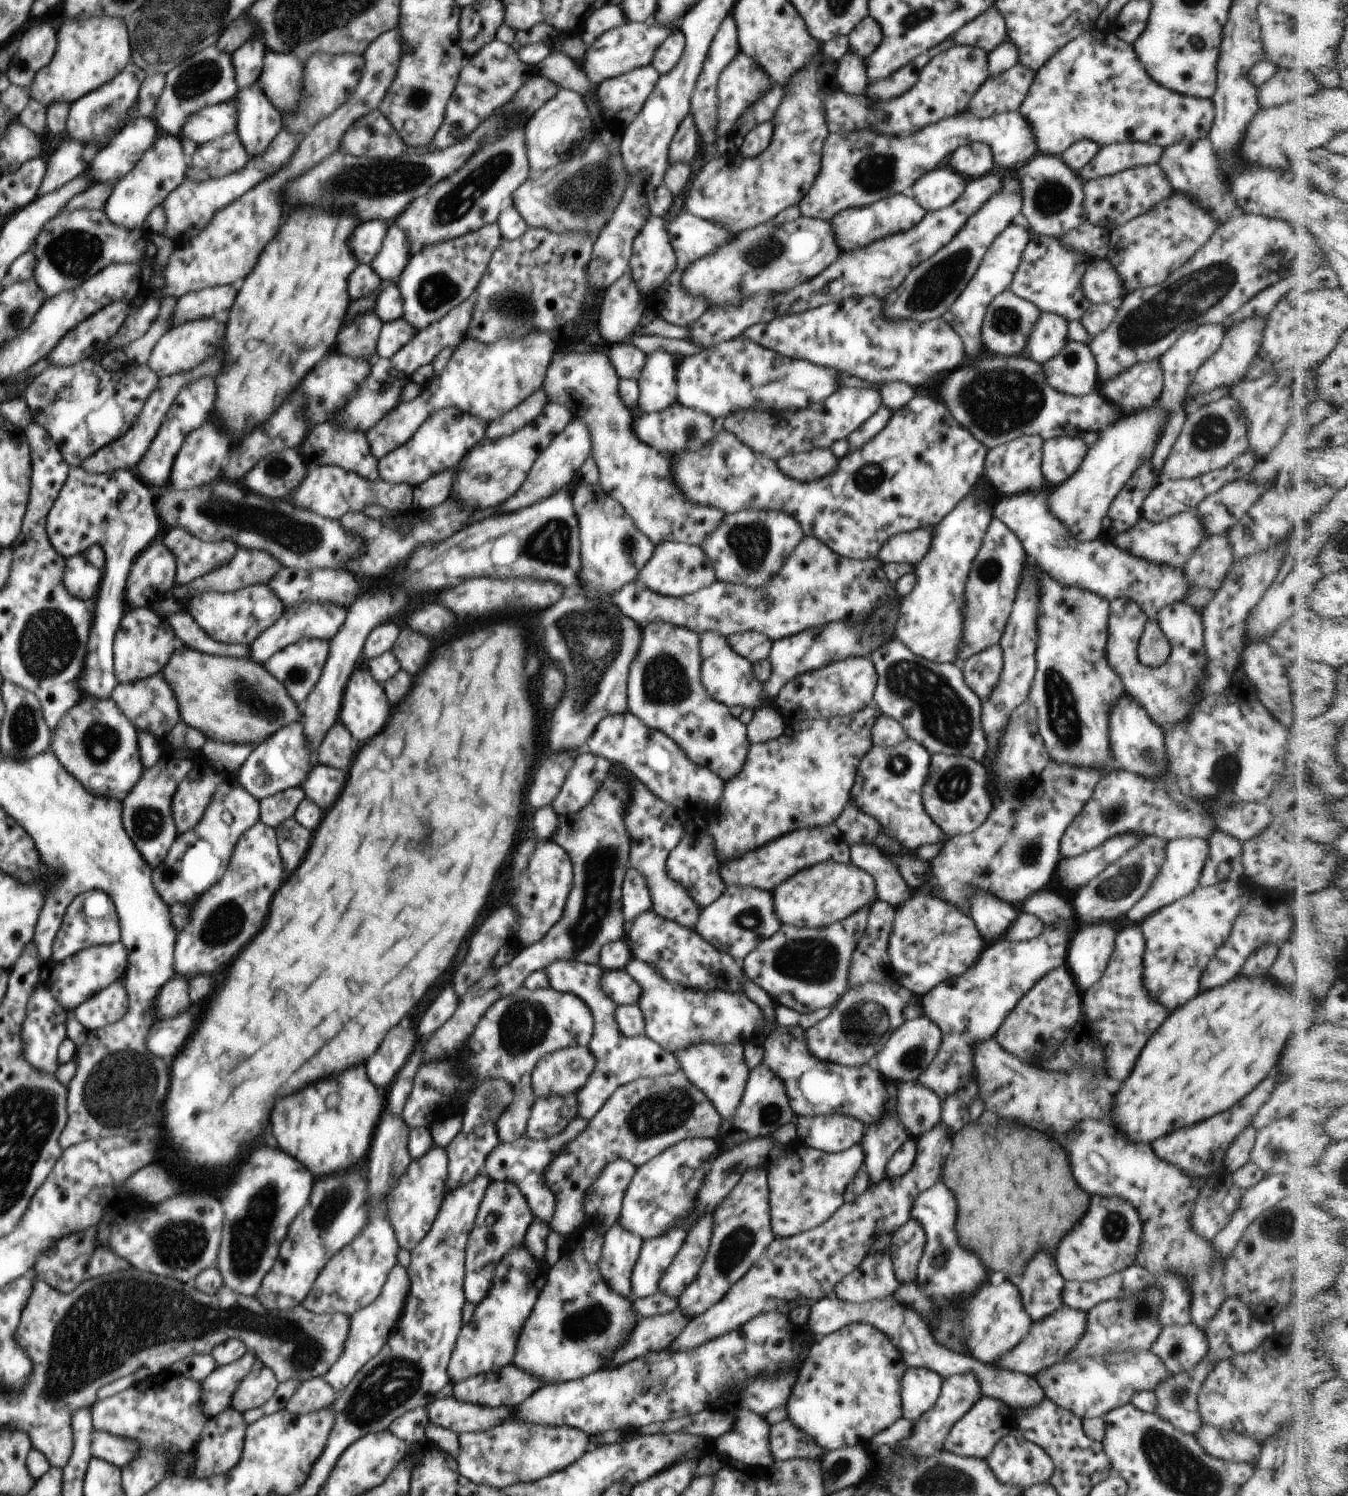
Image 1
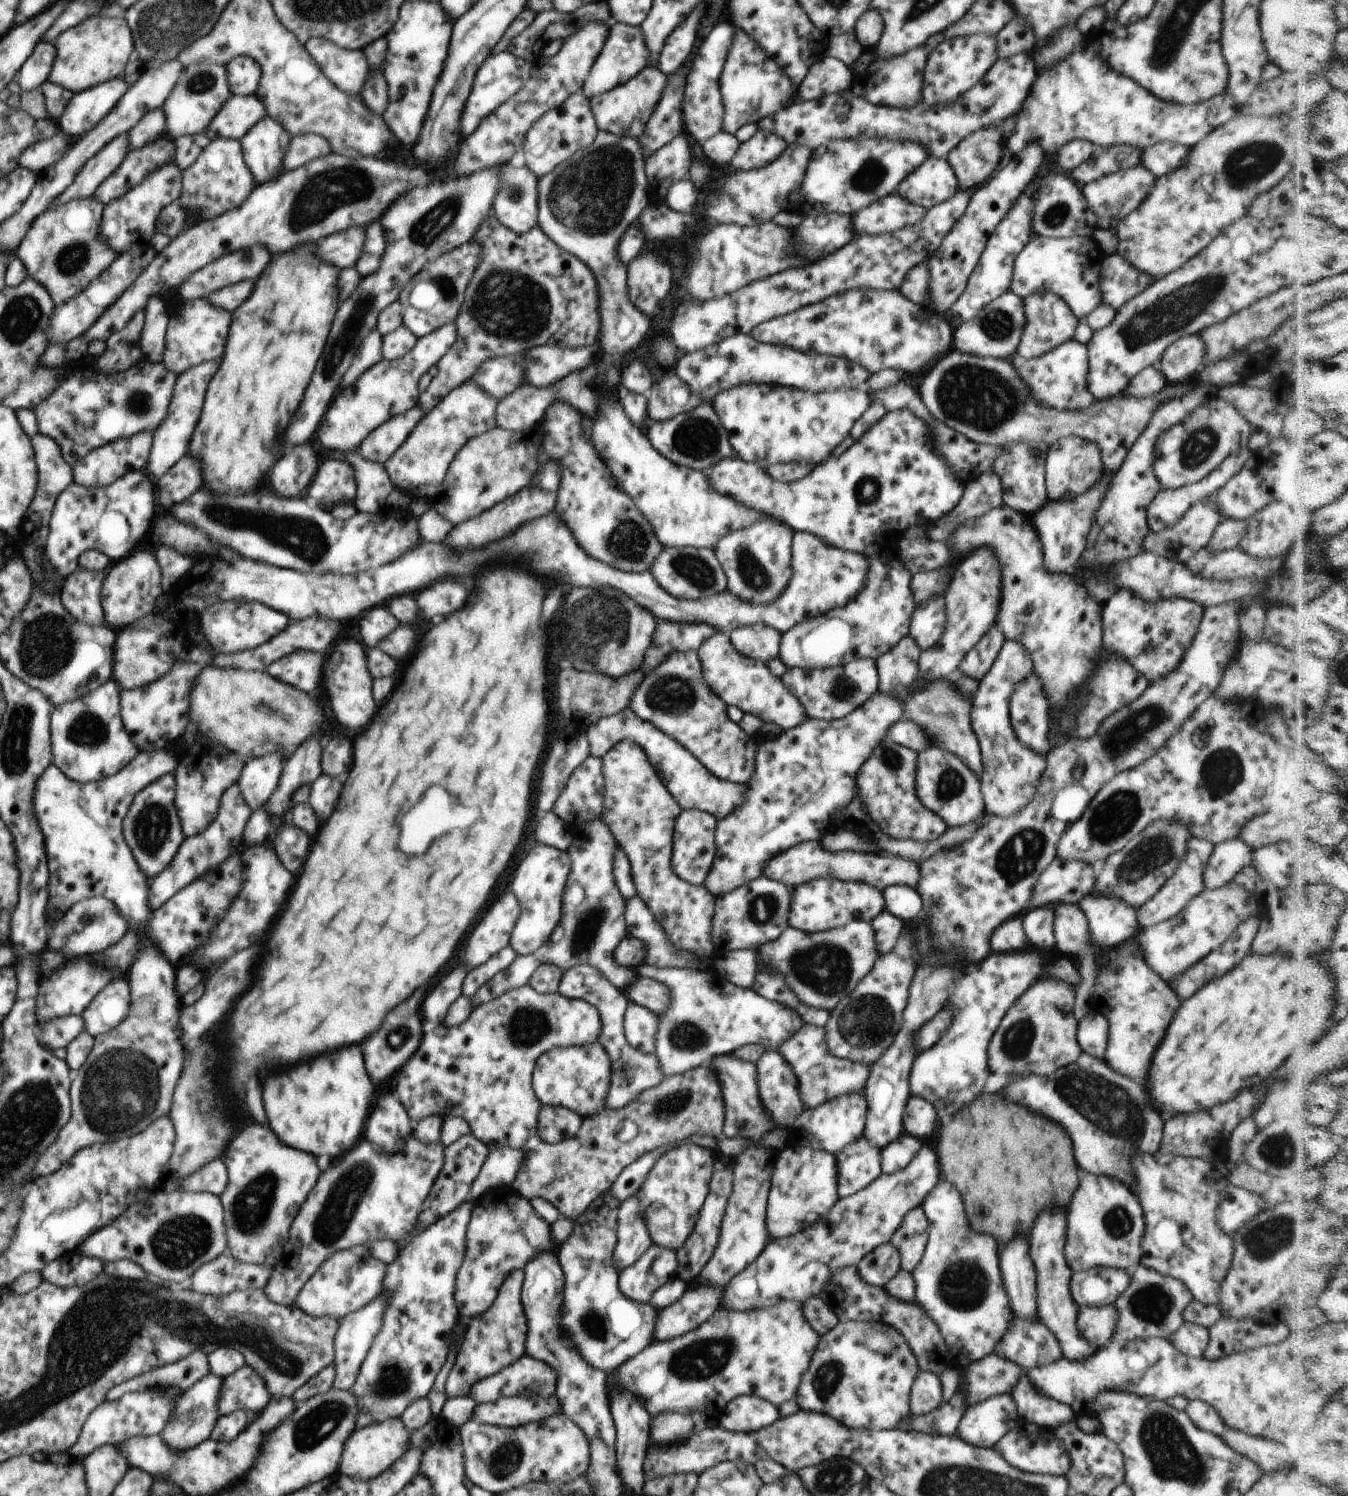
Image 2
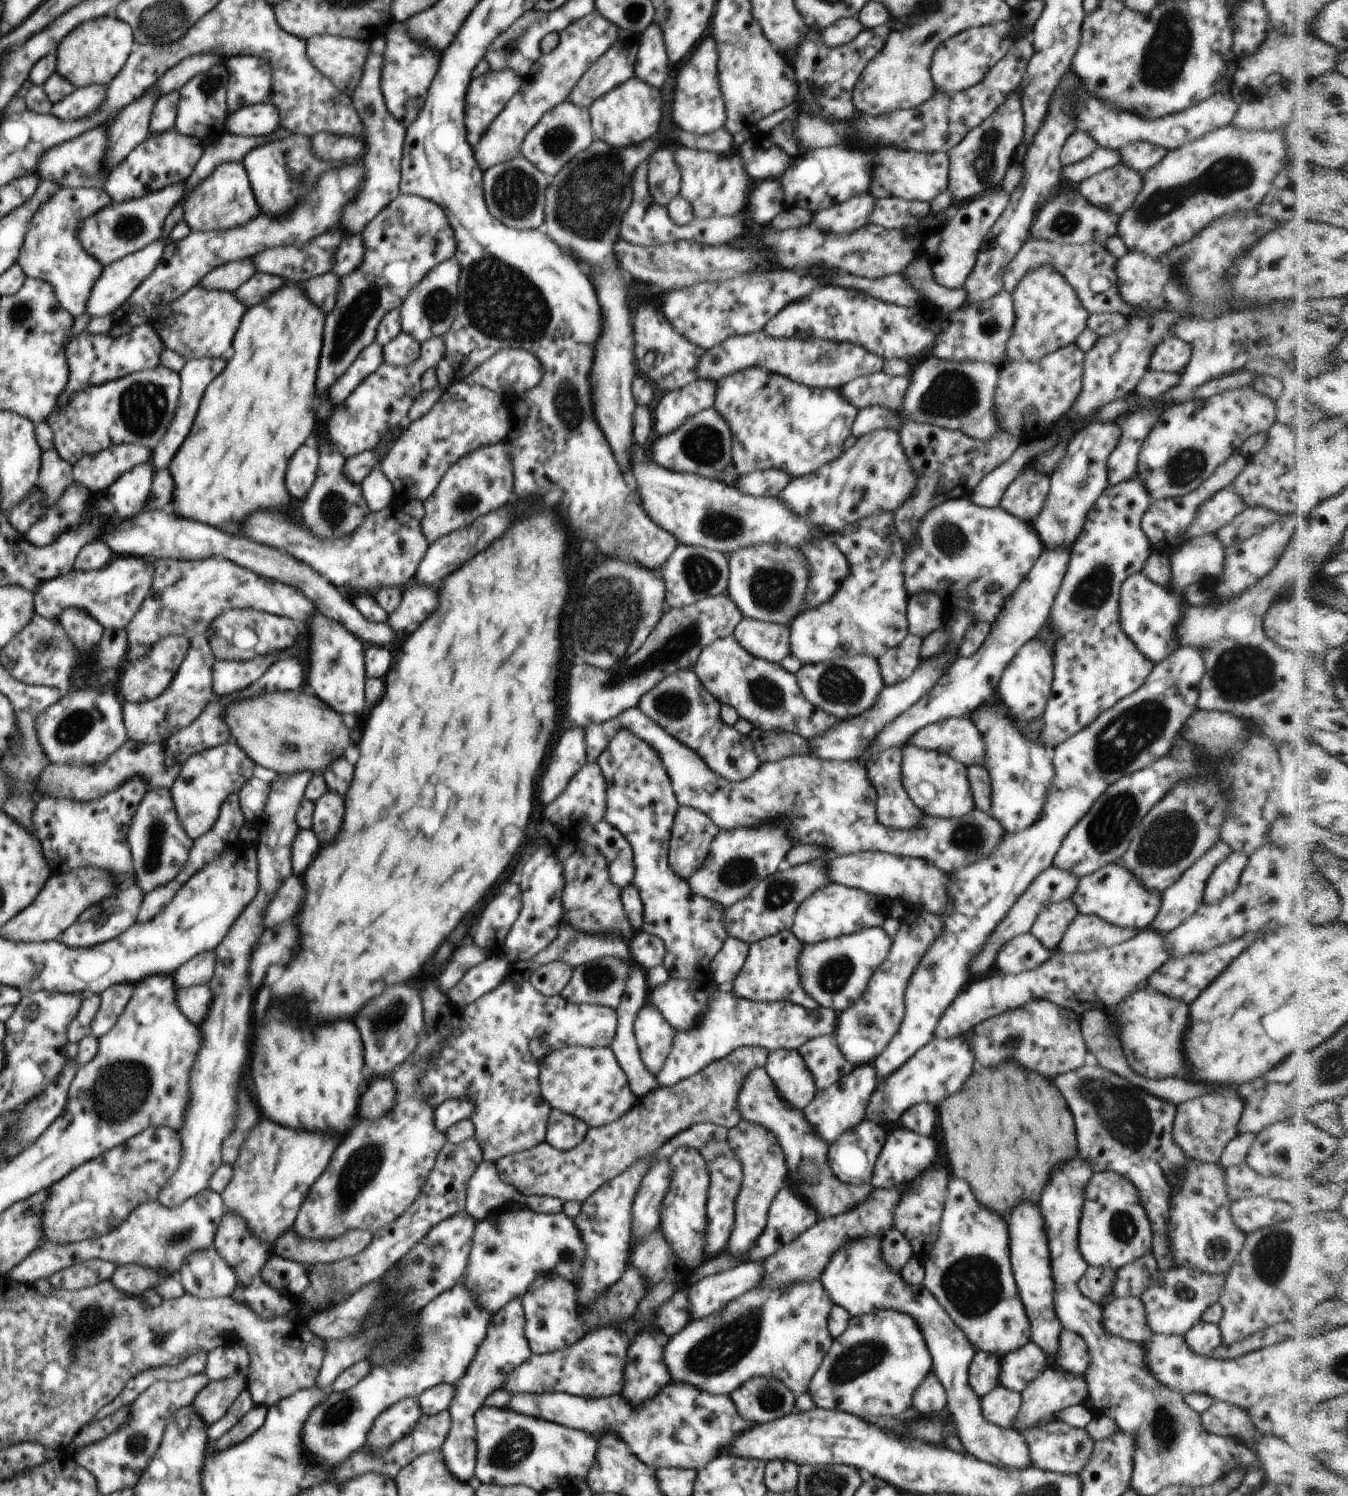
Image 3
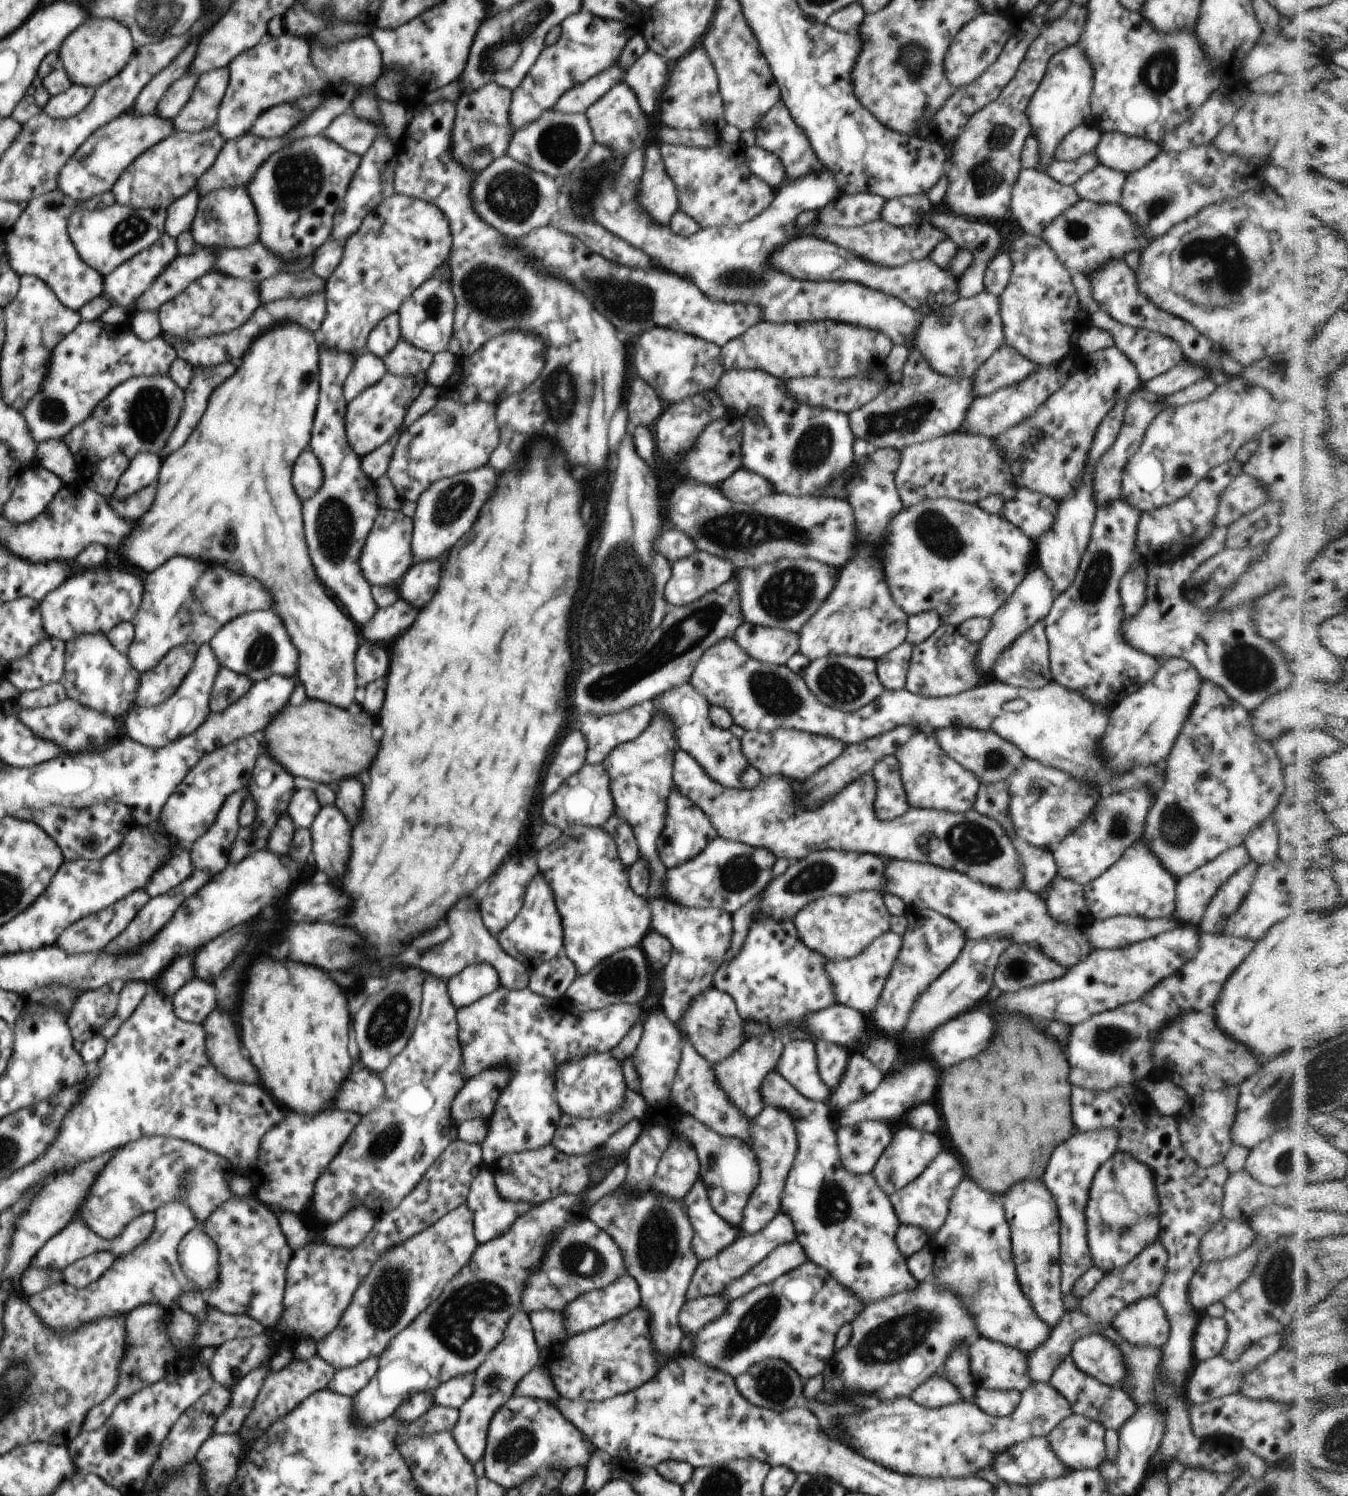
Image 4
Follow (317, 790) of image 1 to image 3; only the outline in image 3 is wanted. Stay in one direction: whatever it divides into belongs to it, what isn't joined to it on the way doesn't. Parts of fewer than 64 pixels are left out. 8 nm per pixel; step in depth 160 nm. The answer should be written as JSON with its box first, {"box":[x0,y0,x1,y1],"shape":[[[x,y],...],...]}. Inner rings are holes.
{"box":[312,790,344,842],"shape":[[[328,790],[314,803],[312,830],[316,832],[320,842],[332,842],[338,830],[342,828],[344,816],[344,800],[342,796]]]}

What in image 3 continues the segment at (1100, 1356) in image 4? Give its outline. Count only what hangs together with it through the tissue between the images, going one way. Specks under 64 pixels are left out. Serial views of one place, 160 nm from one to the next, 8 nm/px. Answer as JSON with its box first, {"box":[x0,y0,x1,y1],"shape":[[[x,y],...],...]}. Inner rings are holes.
{"box":[1057,1329,1091,1376],"shape":[[[1062,1329],[1057,1352],[1057,1366],[1064,1371],[1084,1376],[1091,1363],[1086,1341],[1082,1340],[1074,1331]]]}

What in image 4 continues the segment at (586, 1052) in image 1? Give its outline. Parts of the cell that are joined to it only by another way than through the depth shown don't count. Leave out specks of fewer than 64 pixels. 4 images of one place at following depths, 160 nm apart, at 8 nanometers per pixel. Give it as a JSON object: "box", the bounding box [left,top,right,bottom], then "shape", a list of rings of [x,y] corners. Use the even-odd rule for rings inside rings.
{"box":[556,1053,626,1118],"shape":[[[592,1053],[567,1062],[556,1072],[556,1100],[563,1114],[574,1118],[612,1117],[625,1103],[626,1079],[621,1064],[608,1053]]]}

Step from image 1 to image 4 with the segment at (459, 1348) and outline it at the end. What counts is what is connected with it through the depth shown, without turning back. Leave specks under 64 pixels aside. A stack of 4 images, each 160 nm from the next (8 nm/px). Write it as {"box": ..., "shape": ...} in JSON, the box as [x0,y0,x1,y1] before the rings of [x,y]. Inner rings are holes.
{"box":[451,1311,542,1464],"shape":[[[525,1311],[513,1314],[504,1329],[504,1338],[474,1372],[473,1393],[459,1408],[459,1419],[451,1430],[459,1449],[472,1464],[482,1460],[484,1456],[488,1427],[495,1412],[513,1397],[516,1385],[522,1377],[542,1361],[530,1317]]]}

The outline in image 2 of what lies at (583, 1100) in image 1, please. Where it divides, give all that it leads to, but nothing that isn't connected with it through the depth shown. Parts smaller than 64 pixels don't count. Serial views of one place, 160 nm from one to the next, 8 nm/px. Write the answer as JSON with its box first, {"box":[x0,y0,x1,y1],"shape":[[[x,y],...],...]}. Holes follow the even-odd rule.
{"box":[558,965,665,1110],"shape":[[[580,965],[570,967],[563,972],[558,990],[562,996],[569,999],[582,999],[599,1010],[602,1021],[602,1032],[597,1040],[611,1058],[611,1085],[606,1097],[605,1106],[608,1109],[620,1110],[634,1102],[645,1090],[658,1086],[665,1074],[662,1072],[658,1057],[644,1054],[636,1050],[626,1040],[624,1032],[624,1013],[629,1000],[624,992],[618,990],[595,966]]]}

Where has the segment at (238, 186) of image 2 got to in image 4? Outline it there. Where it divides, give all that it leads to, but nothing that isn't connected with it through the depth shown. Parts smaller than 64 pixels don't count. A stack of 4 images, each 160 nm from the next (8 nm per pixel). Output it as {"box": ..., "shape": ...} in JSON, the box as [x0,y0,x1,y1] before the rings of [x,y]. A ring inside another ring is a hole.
{"box":[190,187,259,249],"shape":[[[244,187],[222,188],[200,197],[199,210],[190,232],[199,246],[231,249],[250,246],[259,240],[259,220],[252,199]]]}

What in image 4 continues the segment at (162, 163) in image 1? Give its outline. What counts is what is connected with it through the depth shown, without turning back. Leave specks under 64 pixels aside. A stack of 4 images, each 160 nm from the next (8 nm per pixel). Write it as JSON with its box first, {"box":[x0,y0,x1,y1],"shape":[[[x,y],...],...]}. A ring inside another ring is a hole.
{"box":[67,203,166,277],"shape":[[[114,203],[93,210],[75,210],[69,216],[67,231],[80,258],[105,277],[141,250],[152,246],[165,233],[166,217],[164,209],[135,209]]]}

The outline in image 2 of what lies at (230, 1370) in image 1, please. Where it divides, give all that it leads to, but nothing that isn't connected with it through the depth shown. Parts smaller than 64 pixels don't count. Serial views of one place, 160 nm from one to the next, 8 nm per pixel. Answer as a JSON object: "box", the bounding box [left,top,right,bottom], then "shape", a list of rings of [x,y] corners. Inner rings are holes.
{"box":[159,1372,223,1453],"shape":[[[209,1372],[176,1400],[172,1414],[164,1430],[159,1434],[173,1451],[177,1453],[185,1451],[209,1439],[219,1417],[217,1402],[222,1381],[223,1378]]]}

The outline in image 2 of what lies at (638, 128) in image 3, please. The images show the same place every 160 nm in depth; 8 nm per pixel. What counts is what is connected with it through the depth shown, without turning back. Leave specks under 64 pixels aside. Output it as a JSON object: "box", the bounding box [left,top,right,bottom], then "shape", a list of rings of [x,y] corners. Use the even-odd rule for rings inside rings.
{"box":[589,66,669,138],"shape":[[[646,66],[628,82],[592,97],[589,101],[598,130],[638,138],[644,132],[658,101],[662,98],[668,81],[669,76],[660,69]]]}

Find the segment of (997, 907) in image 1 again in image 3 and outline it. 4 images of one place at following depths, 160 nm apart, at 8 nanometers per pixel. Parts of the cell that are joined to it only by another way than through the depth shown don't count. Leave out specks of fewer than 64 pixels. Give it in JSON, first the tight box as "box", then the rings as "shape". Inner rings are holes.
{"box":[994,933,1051,975],"shape":[[[1032,933],[1019,934],[1001,946],[994,968],[1003,975],[1017,975],[1042,966],[1051,953]]]}

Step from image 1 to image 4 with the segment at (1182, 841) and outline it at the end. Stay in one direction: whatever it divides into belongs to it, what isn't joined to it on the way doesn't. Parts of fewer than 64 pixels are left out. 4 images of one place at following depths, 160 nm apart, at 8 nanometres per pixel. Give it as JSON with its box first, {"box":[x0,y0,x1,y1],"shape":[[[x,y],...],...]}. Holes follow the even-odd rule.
{"box":[1174,845,1251,926],"shape":[[[1238,845],[1234,848],[1225,850],[1214,860],[1208,861],[1191,873],[1185,874],[1177,880],[1176,904],[1174,916],[1179,918],[1182,926],[1198,926],[1206,912],[1212,897],[1218,892],[1218,889],[1225,883],[1237,870],[1240,870],[1246,863],[1249,863],[1251,856],[1247,853],[1244,845]]]}

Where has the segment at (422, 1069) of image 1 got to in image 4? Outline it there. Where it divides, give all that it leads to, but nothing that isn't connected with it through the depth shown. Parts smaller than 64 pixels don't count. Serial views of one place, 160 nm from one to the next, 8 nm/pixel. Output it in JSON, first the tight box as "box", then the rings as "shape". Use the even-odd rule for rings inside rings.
{"box":[457,987,643,1168],"shape":[[[502,987],[491,992],[489,995],[482,997],[480,1000],[468,1005],[467,1007],[457,1009],[457,1023],[459,1026],[459,1041],[462,1049],[463,1058],[463,1077],[467,1080],[473,1076],[479,1075],[483,1070],[489,1069],[494,1065],[507,1065],[513,1070],[513,1077],[508,1083],[508,1086],[501,1092],[499,1100],[496,1103],[494,1114],[492,1118],[488,1120],[489,1131],[486,1138],[481,1142],[482,1158],[486,1168],[494,1164],[498,1159],[501,1159],[508,1153],[522,1152],[523,1150],[534,1150],[542,1148],[552,1142],[554,1138],[558,1123],[560,1122],[563,1112],[559,1107],[556,1098],[554,1098],[554,1070],[562,1064],[568,1062],[568,1058],[577,1059],[578,1057],[585,1057],[592,1053],[608,1053],[610,1052],[630,1031],[633,1030],[633,1026],[639,1022],[641,1015],[643,1014],[643,1004],[614,1004],[593,1011],[579,1011],[577,1012],[570,1005],[568,1005],[564,999],[560,1000],[548,1000],[545,997],[540,996],[532,992],[529,988],[522,989],[521,991],[509,991]]]}

